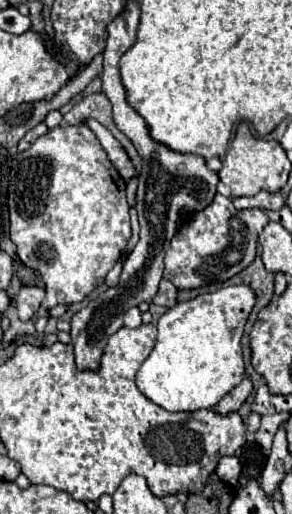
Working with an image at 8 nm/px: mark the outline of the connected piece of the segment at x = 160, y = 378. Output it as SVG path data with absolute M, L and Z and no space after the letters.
M233 285L177 303L163 313L157 321L157 345L137 371L139 391L167 411L215 407L223 395L243 381L241 337L253 305L255 293L251 287Z

